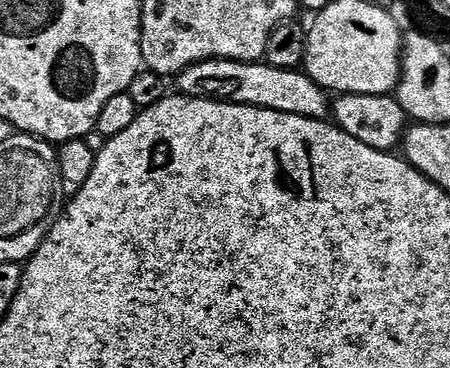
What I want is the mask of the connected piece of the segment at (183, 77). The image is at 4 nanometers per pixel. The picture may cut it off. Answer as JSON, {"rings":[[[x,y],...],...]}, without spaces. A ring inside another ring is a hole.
{"rings":[[[200,61],[178,75],[179,92],[189,97],[207,97],[210,101],[230,101],[233,105],[256,105],[299,117],[323,121],[330,113],[329,94],[307,72],[279,69],[251,61]]]}

